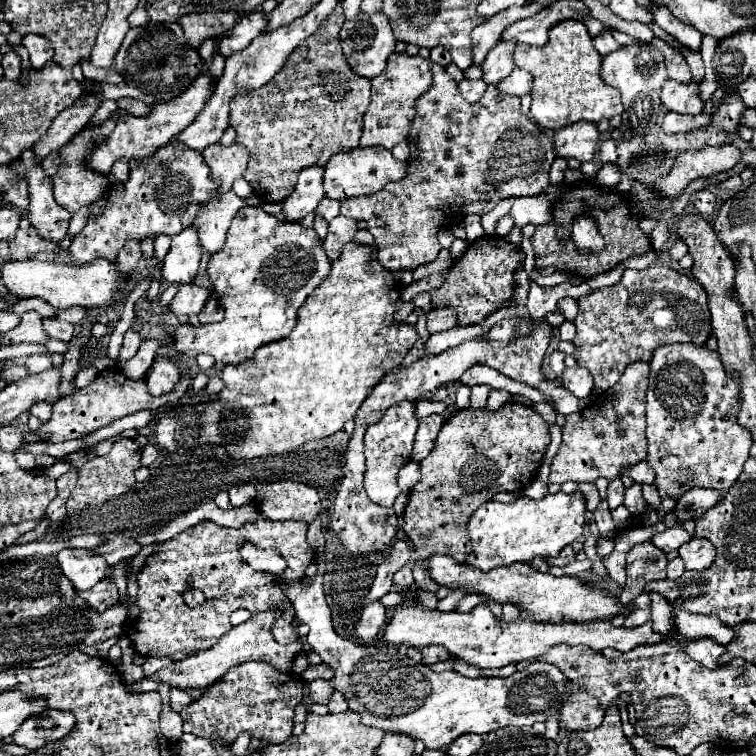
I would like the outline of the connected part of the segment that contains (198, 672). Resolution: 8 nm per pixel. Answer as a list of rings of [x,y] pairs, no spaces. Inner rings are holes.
[[[279,609],[273,611],[263,611],[257,615],[251,615],[251,619],[239,627],[233,627],[217,645],[213,645],[209,651],[201,651],[193,657],[187,657],[183,661],[175,661],[173,665],[157,671],[151,679],[153,681],[165,681],[171,687],[179,687],[179,689],[187,689],[187,687],[209,687],[213,681],[217,681],[225,671],[229,671],[231,667],[235,667],[237,663],[245,663],[245,661],[269,661],[275,669],[281,669],[283,673],[291,671],[291,661],[293,657],[303,651],[303,647],[281,647],[271,633],[273,623],[281,617]]]

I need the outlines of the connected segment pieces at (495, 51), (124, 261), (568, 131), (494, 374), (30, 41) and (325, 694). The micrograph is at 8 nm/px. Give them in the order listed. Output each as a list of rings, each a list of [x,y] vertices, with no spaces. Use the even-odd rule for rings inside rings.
[[[499,41],[499,45],[495,45],[487,53],[487,59],[481,65],[485,83],[499,83],[501,79],[509,77],[509,73],[515,69],[513,49],[515,49],[513,41]]]
[[[127,241],[117,255],[117,269],[123,275],[127,275],[135,269],[135,265],[141,257],[143,257],[143,253],[141,253],[141,247],[139,247],[139,241]]]
[[[581,121],[577,125],[569,125],[565,129],[557,129],[553,135],[553,145],[555,145],[555,155],[571,161],[591,161],[595,157],[599,141],[599,131],[595,123]]]
[[[473,365],[473,367],[469,367],[461,375],[459,383],[463,383],[463,385],[469,387],[487,383],[487,385],[491,385],[492,389],[503,389],[511,393],[511,395],[523,395],[533,402],[547,403],[546,396],[538,389],[525,383],[514,381],[491,367],[485,367],[485,365]]]
[[[25,35],[23,37],[23,45],[29,51],[29,59],[31,59],[31,67],[33,69],[43,69],[53,59],[53,45],[45,37]]]
[[[315,679],[315,681],[309,683],[309,699],[311,699],[313,703],[323,703],[323,705],[327,705],[331,691],[333,691],[333,687],[329,685],[329,681]]]

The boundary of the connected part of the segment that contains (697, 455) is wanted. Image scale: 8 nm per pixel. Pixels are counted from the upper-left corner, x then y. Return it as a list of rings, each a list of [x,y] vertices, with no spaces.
[[[673,343],[661,345],[655,349],[651,359],[651,379],[647,389],[647,441],[649,467],[655,469],[655,489],[665,491],[669,497],[679,501],[679,497],[691,487],[709,487],[709,489],[729,489],[739,477],[743,463],[749,457],[753,445],[749,429],[737,425],[739,413],[739,377],[737,373],[727,373],[721,365],[717,351],[711,351],[707,345],[693,343]]]

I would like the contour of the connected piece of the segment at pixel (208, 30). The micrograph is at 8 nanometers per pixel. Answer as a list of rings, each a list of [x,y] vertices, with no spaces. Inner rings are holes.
[[[217,11],[217,13],[189,13],[179,19],[179,25],[185,31],[187,43],[199,47],[209,37],[223,37],[233,29],[239,15],[235,11]]]

